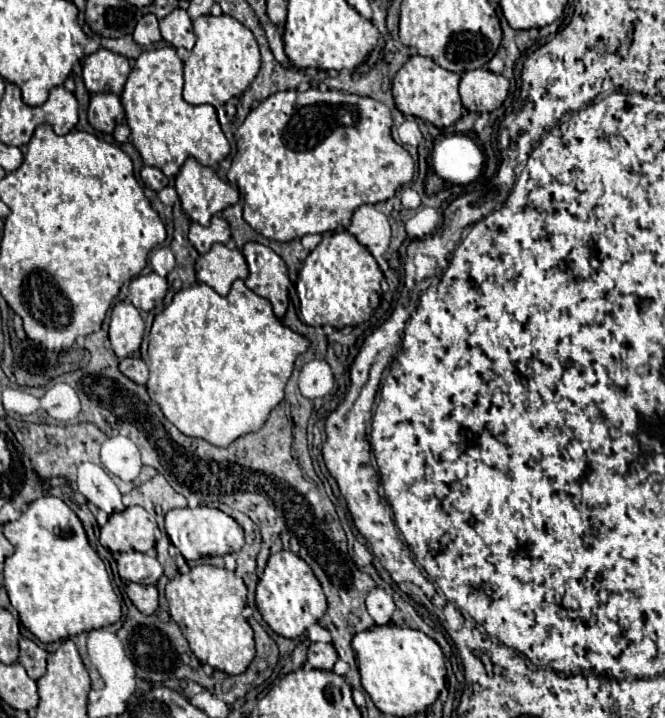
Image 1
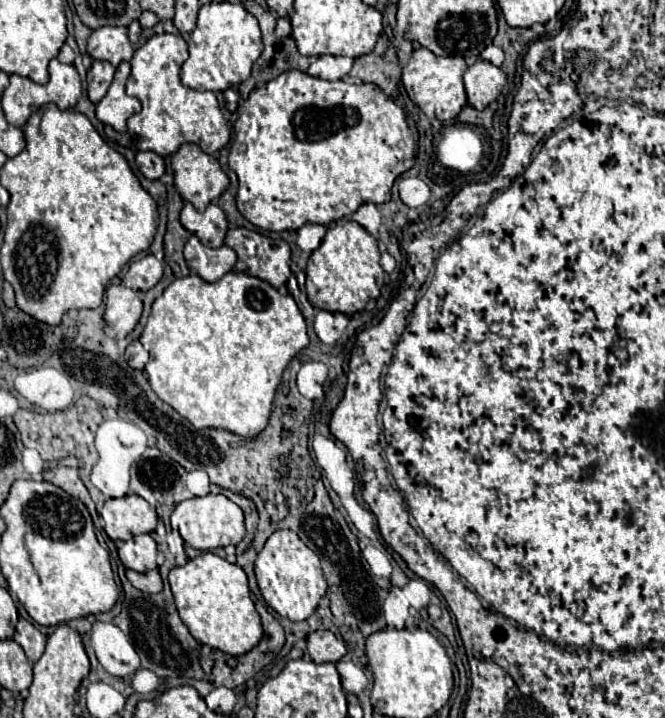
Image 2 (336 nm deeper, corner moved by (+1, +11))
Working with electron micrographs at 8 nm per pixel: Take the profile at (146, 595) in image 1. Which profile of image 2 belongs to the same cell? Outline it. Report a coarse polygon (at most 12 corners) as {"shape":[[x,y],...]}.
{"shape":[[127,571],[131,585],[143,593],[163,589],[159,571]]}

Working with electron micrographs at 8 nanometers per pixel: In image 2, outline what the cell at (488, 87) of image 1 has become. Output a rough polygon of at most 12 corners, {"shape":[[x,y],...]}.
{"shape":[[479,59],[465,71],[469,105],[483,111],[501,93],[503,69]]}

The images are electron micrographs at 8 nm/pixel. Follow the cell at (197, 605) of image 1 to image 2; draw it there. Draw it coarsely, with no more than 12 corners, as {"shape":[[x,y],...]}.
{"shape":[[213,553],[171,569],[181,621],[237,657],[261,641],[247,575]]}

